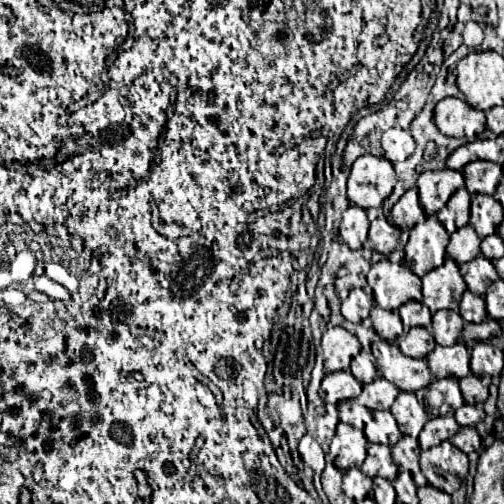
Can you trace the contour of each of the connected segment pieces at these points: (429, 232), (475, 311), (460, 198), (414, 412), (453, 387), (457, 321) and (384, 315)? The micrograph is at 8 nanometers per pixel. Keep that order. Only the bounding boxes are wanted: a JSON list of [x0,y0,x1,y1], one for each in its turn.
[[404,216,449,276],[459,290,487,322],[447,188,471,228],[391,392,429,438],[429,378,465,416],[433,310,465,346],[371,306,403,342]]

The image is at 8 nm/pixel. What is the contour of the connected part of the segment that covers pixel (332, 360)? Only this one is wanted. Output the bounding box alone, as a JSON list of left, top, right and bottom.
[321,326,361,372]

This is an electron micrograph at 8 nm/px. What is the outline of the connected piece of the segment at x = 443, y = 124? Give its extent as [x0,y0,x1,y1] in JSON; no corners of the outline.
[435,98,485,140]

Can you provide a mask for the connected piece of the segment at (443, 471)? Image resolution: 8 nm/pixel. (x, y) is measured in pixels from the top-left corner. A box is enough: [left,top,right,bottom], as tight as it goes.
[419,442,469,494]

